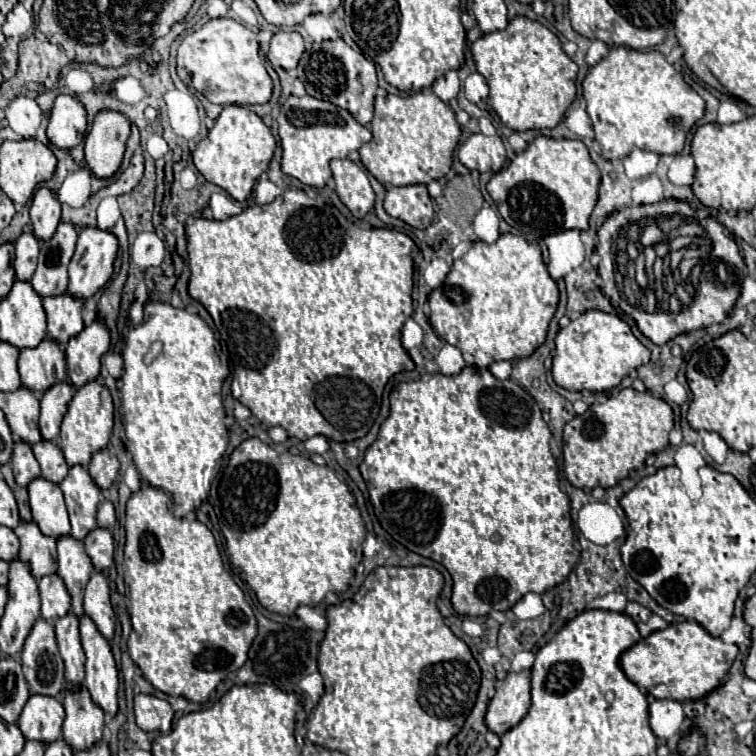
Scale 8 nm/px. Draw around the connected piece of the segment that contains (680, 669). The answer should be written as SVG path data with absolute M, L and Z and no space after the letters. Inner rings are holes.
M682 621L672 623L662 631L654 631L650 637L638 641L622 655L622 669L630 681L640 689L646 689L654 699L694 701L714 691L732 667L738 655L738 647L712 637L698 623Z

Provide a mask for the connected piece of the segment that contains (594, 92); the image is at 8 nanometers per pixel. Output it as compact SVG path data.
M612 47L598 65L590 67L582 91L596 133L594 139L602 149L602 157L610 161L626 157L632 149L658 155L680 153L692 125L706 111L704 99L658 51Z

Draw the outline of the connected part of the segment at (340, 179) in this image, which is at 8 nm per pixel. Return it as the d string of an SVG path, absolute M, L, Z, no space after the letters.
M334 159L330 161L330 167L342 203L350 209L354 217L364 217L374 207L376 199L366 171L350 159Z

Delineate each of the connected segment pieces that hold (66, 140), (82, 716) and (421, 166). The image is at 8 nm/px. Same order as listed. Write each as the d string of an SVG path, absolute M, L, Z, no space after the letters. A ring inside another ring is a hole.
M58 95L46 129L50 143L58 149L70 151L84 141L86 127L88 119L82 103L74 95Z
M82 687L78 693L62 691L62 697L62 705L66 709L62 737L66 745L70 745L74 751L92 749L102 741L104 713L92 703L86 687Z
M378 91L376 111L374 111L374 119L370 123L370 131L372 131L372 141L368 141L366 145L360 147L360 159L362 159L362 165L386 187L388 185L404 187L404 185L416 185L416 183L426 185L434 179L444 177L450 171L452 153L454 153L460 133L462 133L450 105L440 101L434 93L422 93L422 91L408 95L408 97Z

